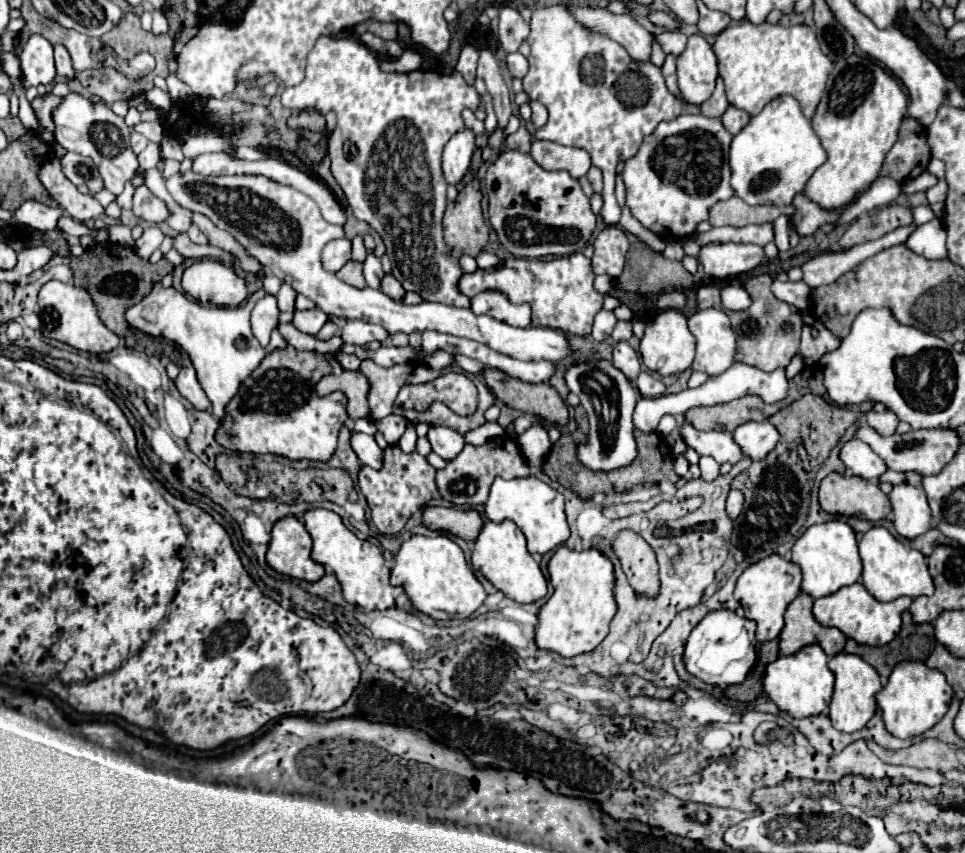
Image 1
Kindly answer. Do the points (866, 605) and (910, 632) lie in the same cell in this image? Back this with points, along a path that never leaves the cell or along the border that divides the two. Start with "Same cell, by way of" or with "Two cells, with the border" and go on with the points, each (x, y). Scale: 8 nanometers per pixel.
Two cells, with the border (881, 647), (891, 643), (891, 640), (894, 640), (895, 636), (899, 635), (902, 615), (904, 611), (908, 611)

